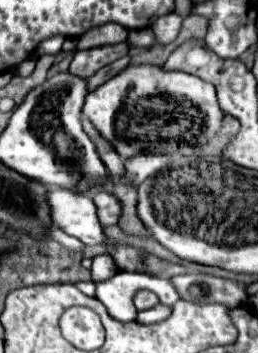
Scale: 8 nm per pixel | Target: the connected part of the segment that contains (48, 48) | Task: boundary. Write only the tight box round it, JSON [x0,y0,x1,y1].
[38,36,64,56]

